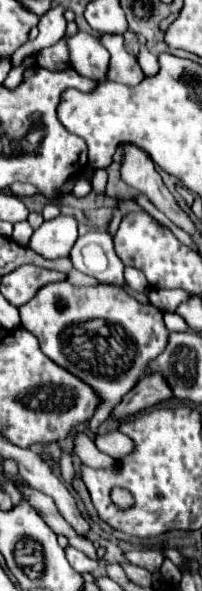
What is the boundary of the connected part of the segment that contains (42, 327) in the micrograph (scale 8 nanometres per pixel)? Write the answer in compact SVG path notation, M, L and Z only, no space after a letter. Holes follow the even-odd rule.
M67 281L51 283L39 289L39 293L19 309L19 315L21 315L21 325L39 339L41 351L53 363L67 369L81 381L85 381L99 397L99 407L95 415L91 417L91 431L95 431L119 405L123 395L127 395L139 383L139 379L147 371L147 365L159 353L163 353L163 349L167 347L167 339L169 339L169 331L163 323L163 313L157 307L141 305L125 291L111 287L111 285L73 287ZM63 301L65 301L65 307L61 305ZM91 319L103 319L123 329L121 335L117 333L123 353L113 353L109 345L105 345L105 351L99 353L97 343L93 341L95 337L89 337L89 339L73 337L69 329L77 323L85 323Z

